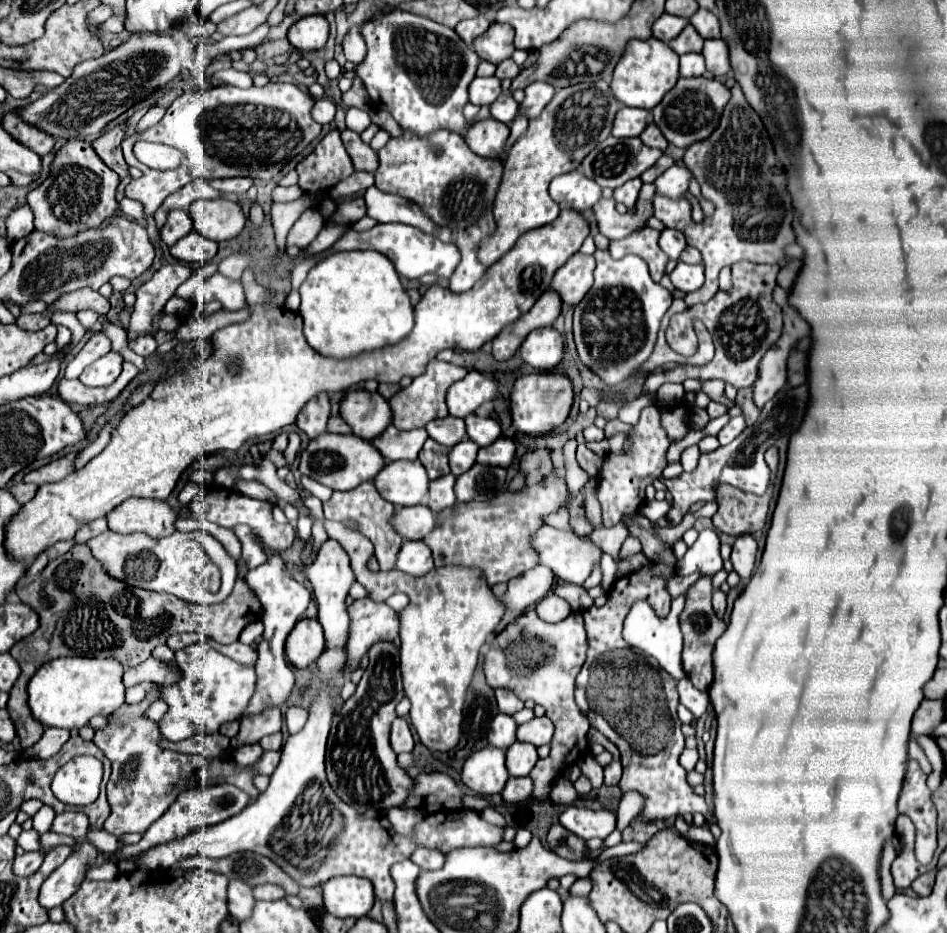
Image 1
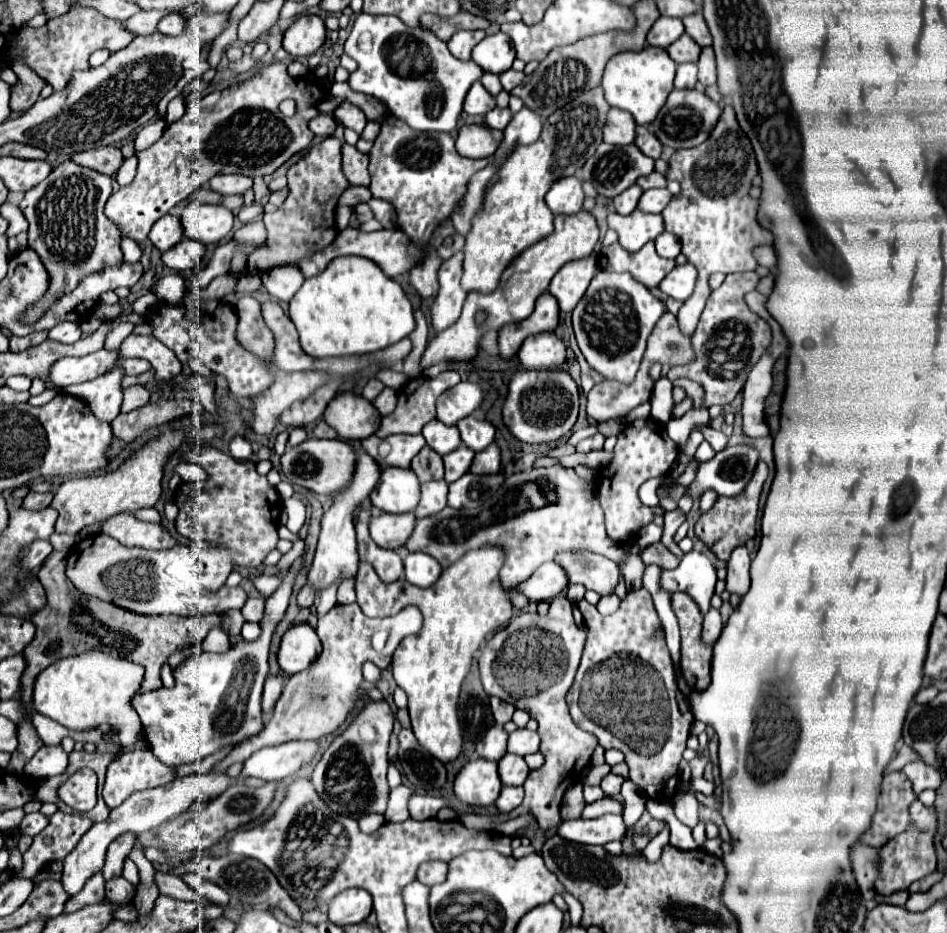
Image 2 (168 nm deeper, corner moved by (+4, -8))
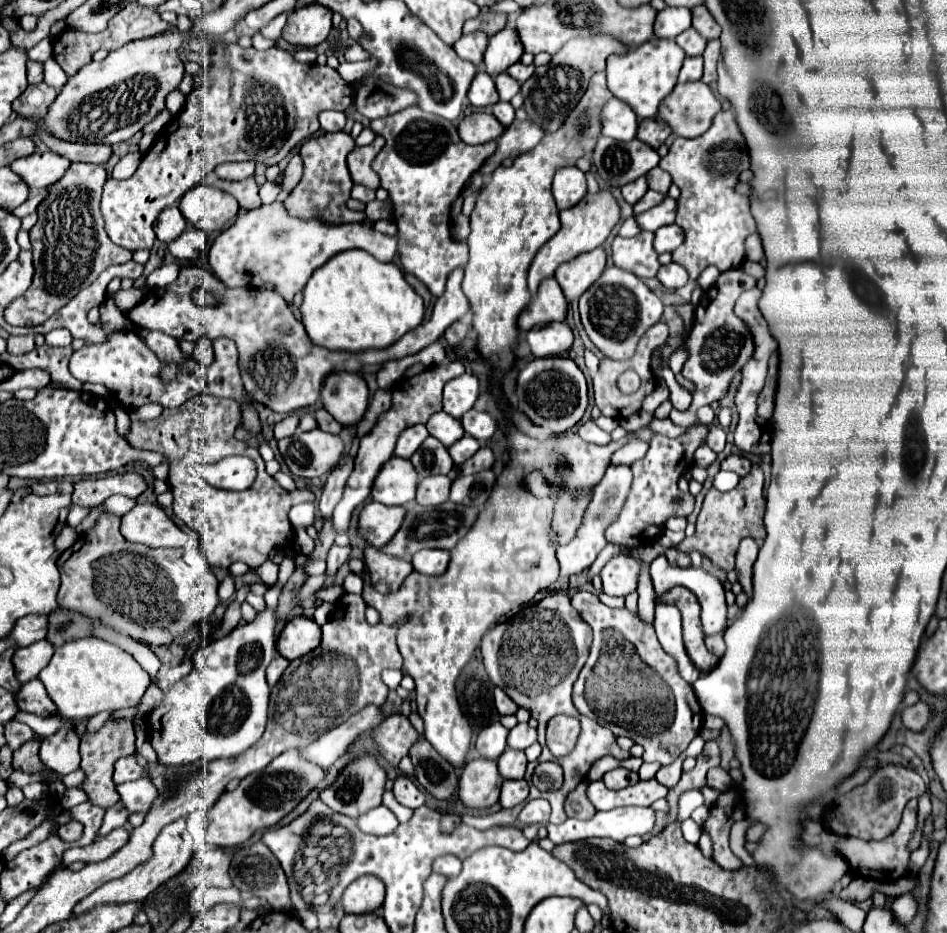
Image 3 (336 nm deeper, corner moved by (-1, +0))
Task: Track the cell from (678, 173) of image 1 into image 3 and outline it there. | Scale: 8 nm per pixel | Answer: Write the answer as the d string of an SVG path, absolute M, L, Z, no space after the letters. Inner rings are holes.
M649 189L649 191L633 205L633 209L635 209L635 213L645 213L647 209L659 205L659 203L663 201L663 197L665 197L665 195L659 195L657 191L651 191L651 189Z

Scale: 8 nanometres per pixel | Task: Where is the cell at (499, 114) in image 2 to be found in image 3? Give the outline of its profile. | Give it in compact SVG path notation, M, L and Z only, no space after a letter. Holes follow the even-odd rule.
M499 101L499 103L495 103L495 105L491 107L491 111L493 111L493 115L501 121L503 127L509 127L509 125L515 121L515 109L513 109L511 103Z

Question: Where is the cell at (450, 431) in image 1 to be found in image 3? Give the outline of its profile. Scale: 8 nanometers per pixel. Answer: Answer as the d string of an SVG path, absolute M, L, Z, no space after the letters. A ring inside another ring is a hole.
M445 411L435 413L435 415L427 421L427 429L429 429L429 433L431 433L435 439L439 439L439 441L441 441L443 445L447 445L447 447L451 447L455 441L459 441L459 439L465 435L465 431L463 431L459 419L447 415Z

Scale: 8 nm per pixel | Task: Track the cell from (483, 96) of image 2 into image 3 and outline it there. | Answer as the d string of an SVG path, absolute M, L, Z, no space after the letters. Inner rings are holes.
M485 71L477 73L471 87L469 87L469 101L475 107L491 107L499 101L497 89L495 89L495 81L491 75L487 75Z

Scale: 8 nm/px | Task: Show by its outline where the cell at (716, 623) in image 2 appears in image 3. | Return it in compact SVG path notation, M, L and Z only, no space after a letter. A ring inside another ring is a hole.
M721 635L707 637L705 643L707 643L707 647L709 647L709 651L711 651L713 655L717 655L719 659L723 657L723 653L725 653L725 643L723 643L723 637L721 637Z

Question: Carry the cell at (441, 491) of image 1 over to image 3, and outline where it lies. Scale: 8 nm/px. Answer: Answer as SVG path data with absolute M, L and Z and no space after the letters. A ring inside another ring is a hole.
M447 475L425 477L417 485L417 497L415 497L415 501L423 503L427 507L445 503L449 499L449 487L451 487L451 479Z

